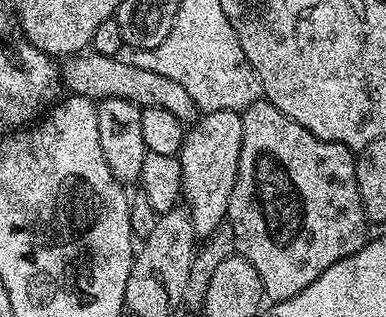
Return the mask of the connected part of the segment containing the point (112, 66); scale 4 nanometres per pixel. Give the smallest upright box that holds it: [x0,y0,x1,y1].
[59,51,199,123]

